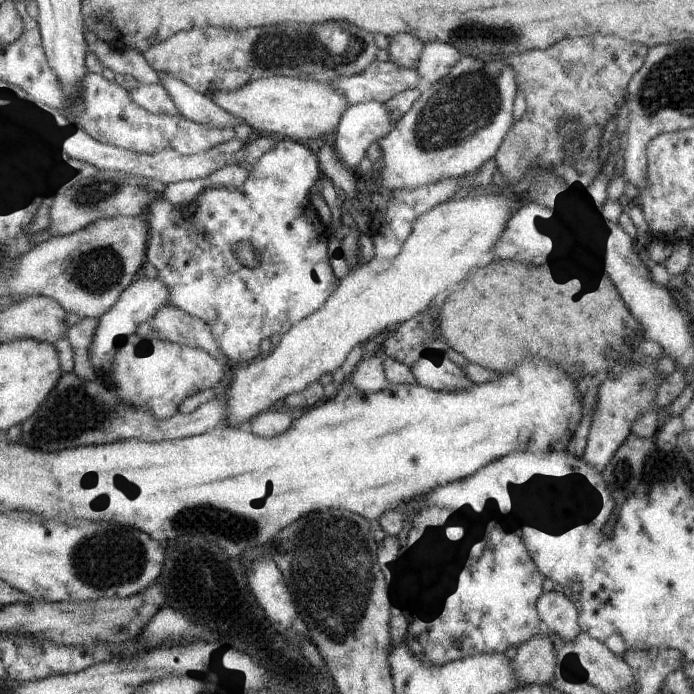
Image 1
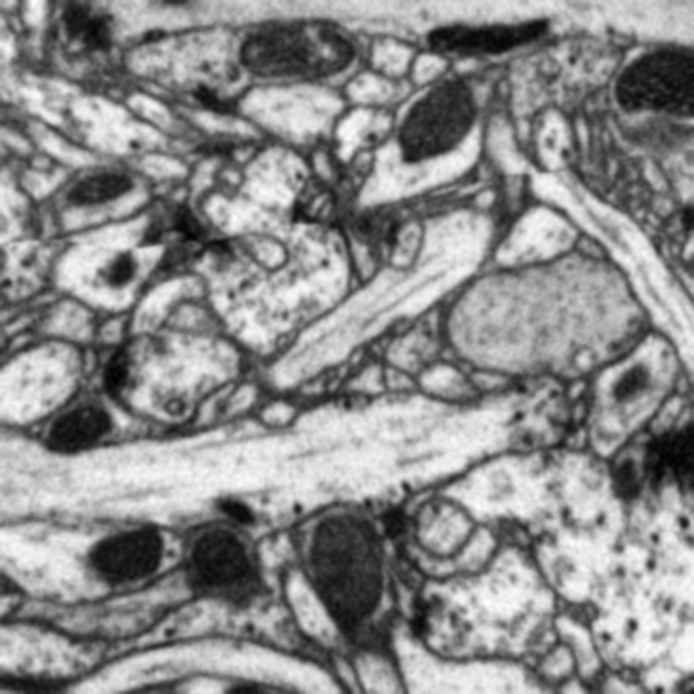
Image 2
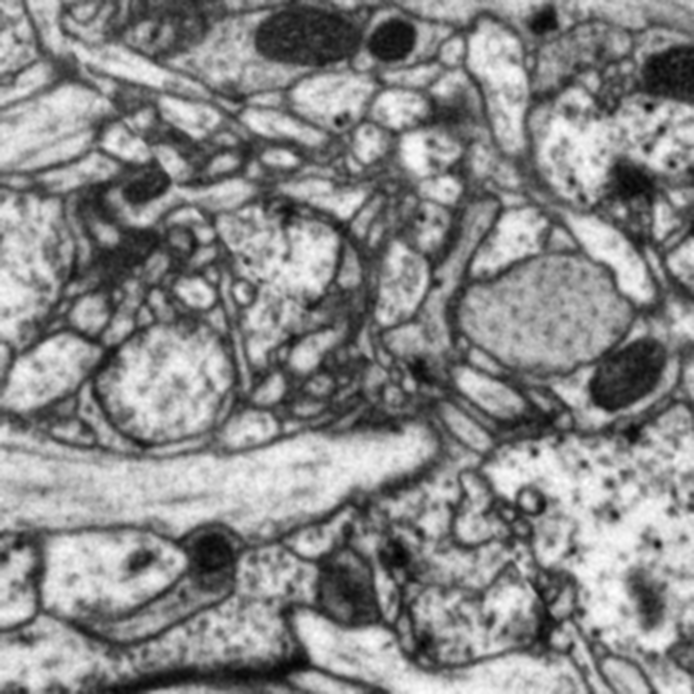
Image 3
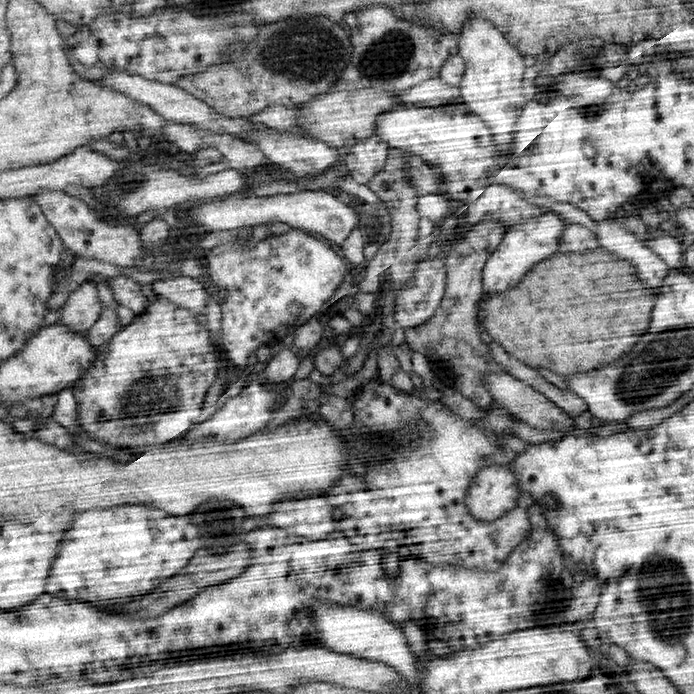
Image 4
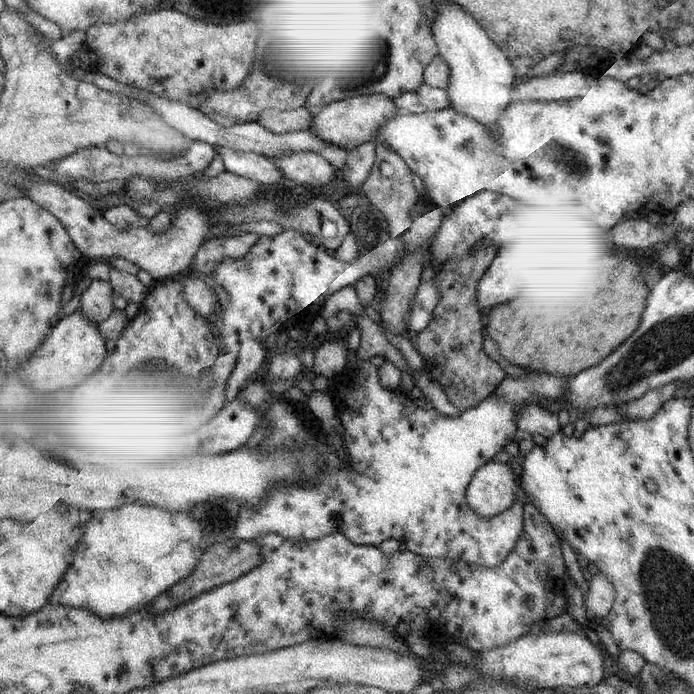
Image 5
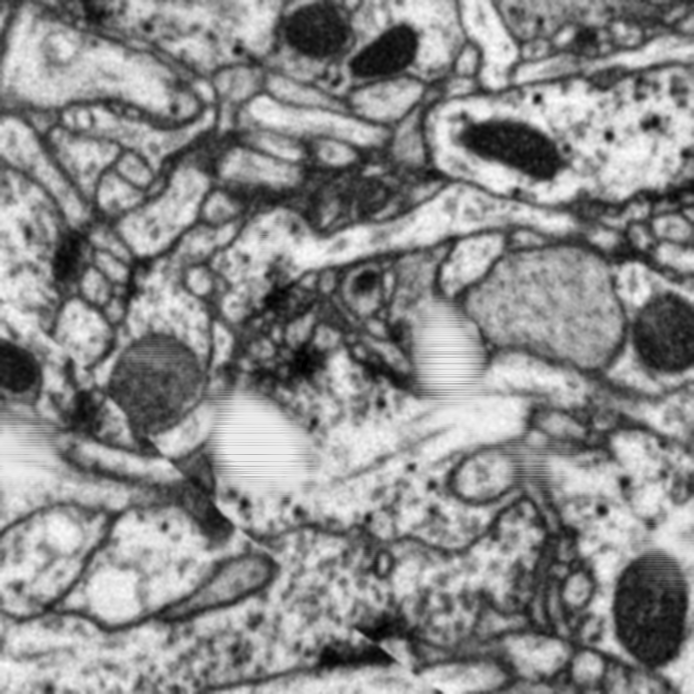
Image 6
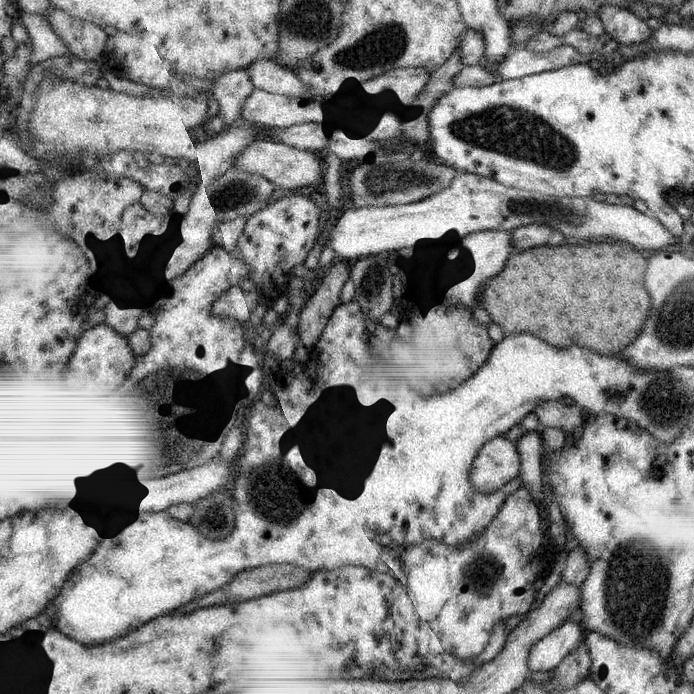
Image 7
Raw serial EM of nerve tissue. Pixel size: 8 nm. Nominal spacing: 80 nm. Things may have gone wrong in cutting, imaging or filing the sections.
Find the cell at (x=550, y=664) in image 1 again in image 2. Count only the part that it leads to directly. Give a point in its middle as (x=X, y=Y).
(x=559, y=664)

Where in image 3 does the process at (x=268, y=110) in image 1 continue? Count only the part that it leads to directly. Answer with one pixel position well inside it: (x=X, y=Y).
(x=334, y=101)

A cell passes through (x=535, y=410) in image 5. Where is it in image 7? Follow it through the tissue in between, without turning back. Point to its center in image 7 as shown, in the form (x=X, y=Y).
(x=561, y=414)

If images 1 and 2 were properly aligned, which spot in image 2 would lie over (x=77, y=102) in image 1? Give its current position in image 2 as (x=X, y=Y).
(x=53, y=104)

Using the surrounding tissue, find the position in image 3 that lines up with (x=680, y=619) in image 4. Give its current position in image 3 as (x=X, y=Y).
(x=660, y=620)

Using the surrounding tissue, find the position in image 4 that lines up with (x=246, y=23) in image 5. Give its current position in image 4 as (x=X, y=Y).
(x=255, y=11)

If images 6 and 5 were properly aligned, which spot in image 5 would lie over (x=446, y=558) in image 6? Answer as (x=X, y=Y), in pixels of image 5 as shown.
(x=485, y=567)

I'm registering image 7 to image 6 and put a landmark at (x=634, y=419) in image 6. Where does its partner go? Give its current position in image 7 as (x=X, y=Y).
(x=617, y=403)

